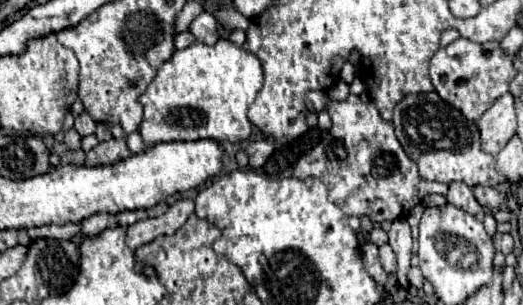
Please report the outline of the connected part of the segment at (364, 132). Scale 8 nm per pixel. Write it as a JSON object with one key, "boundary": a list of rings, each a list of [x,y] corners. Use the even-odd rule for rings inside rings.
{"boundary":[[[348,95],[344,101],[332,101],[328,105],[332,117],[330,139],[318,143],[300,163],[296,165],[296,177],[318,177],[330,189],[330,201],[336,203],[346,215],[370,217],[374,223],[384,219],[396,221],[408,217],[410,209],[430,193],[448,193],[448,185],[430,183],[420,177],[414,161],[408,159],[402,145],[394,135],[392,123],[378,115],[376,105],[362,103],[358,95]],[[388,163],[388,169],[386,169]]]}

